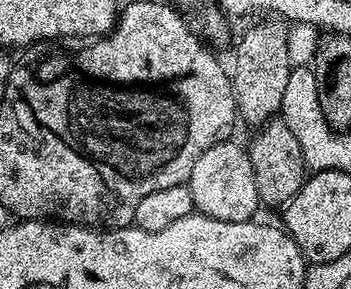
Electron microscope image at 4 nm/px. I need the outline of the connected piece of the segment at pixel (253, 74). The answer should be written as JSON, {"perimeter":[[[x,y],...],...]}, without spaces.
{"perimeter":[[[264,18],[261,24],[248,28],[236,44],[236,72],[231,73],[232,93],[236,96],[236,110],[241,121],[263,126],[279,113],[282,94],[294,67],[288,61],[289,25],[280,18]]]}

